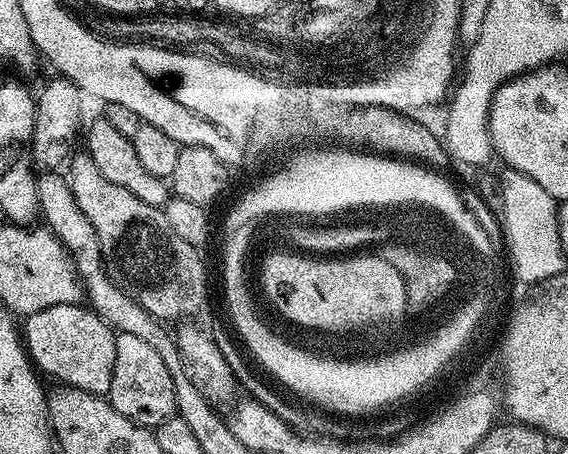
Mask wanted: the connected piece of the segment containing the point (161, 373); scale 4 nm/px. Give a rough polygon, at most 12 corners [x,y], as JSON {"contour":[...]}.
{"contour":[[123,332],[110,405],[153,430],[177,413],[164,358]]}

